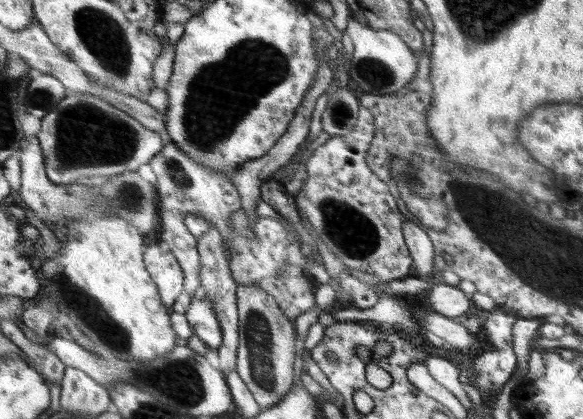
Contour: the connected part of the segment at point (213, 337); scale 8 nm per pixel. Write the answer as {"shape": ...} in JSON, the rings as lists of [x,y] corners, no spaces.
{"shape":[[[207,292],[203,296],[193,295],[191,298],[185,317],[193,333],[204,340],[207,347],[210,347],[209,353],[205,356],[211,361],[213,367],[218,368],[216,350],[223,343],[223,330],[215,306],[213,306],[213,299],[208,298]]]}

